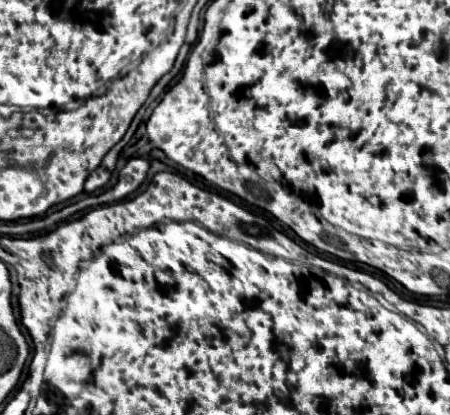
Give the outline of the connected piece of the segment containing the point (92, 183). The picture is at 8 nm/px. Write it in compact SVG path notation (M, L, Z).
M100 166L100 168L96 168L96 172L92 172L92 176L88 176L88 180L84 184L84 190L94 192L94 190L106 186L108 180L110 180L110 172L106 170L106 166Z

